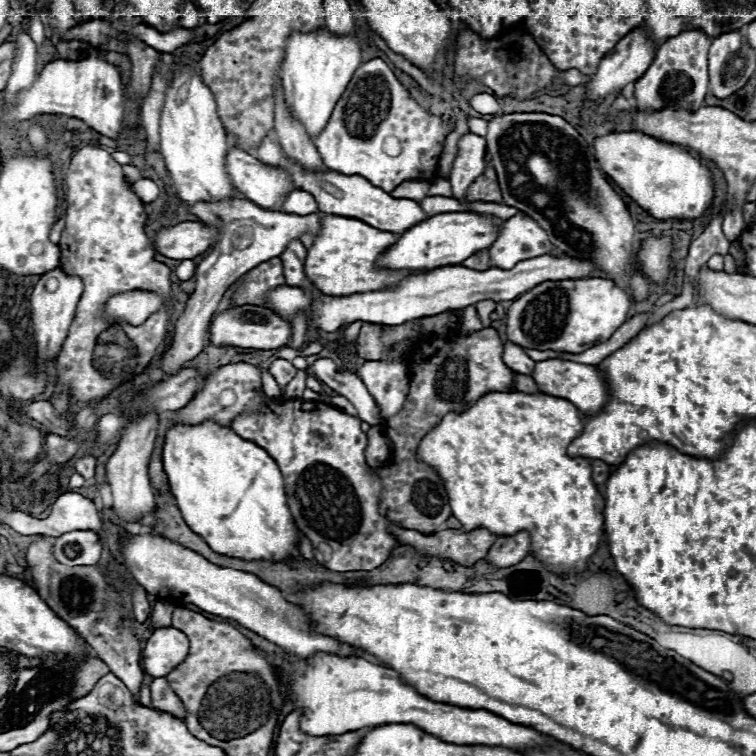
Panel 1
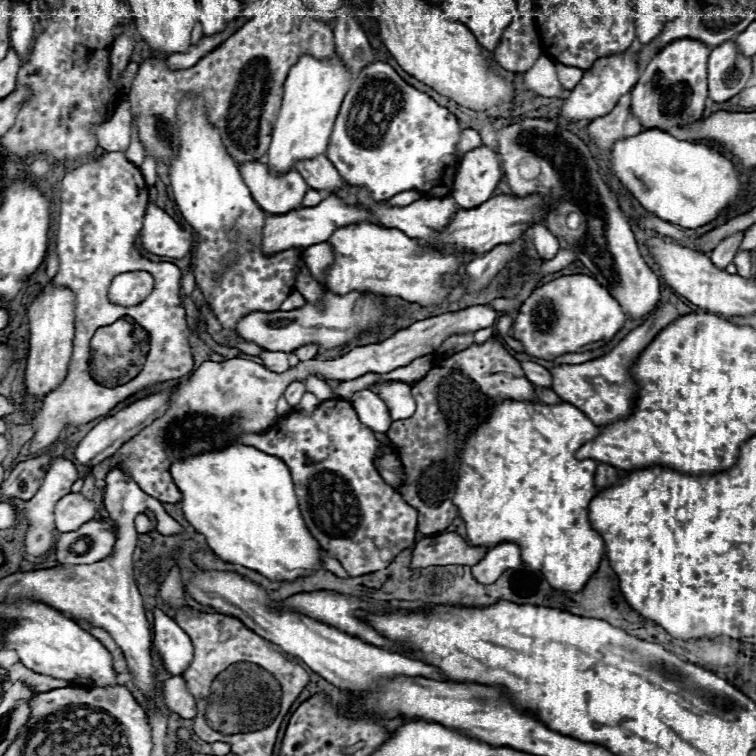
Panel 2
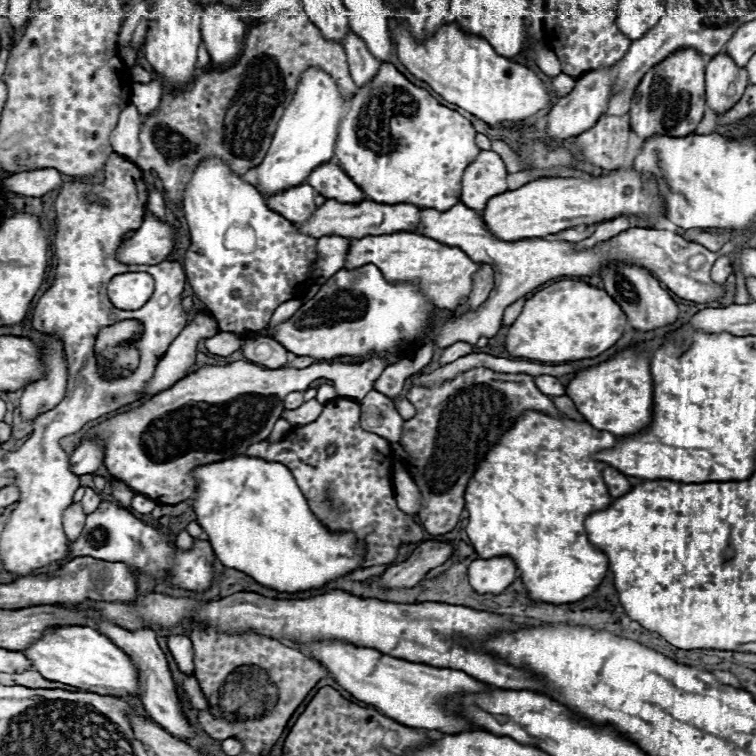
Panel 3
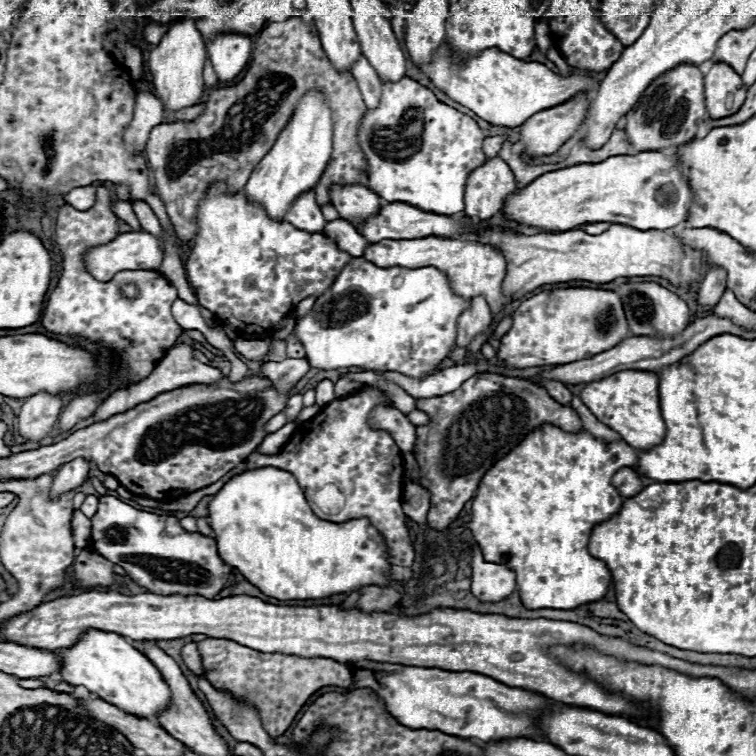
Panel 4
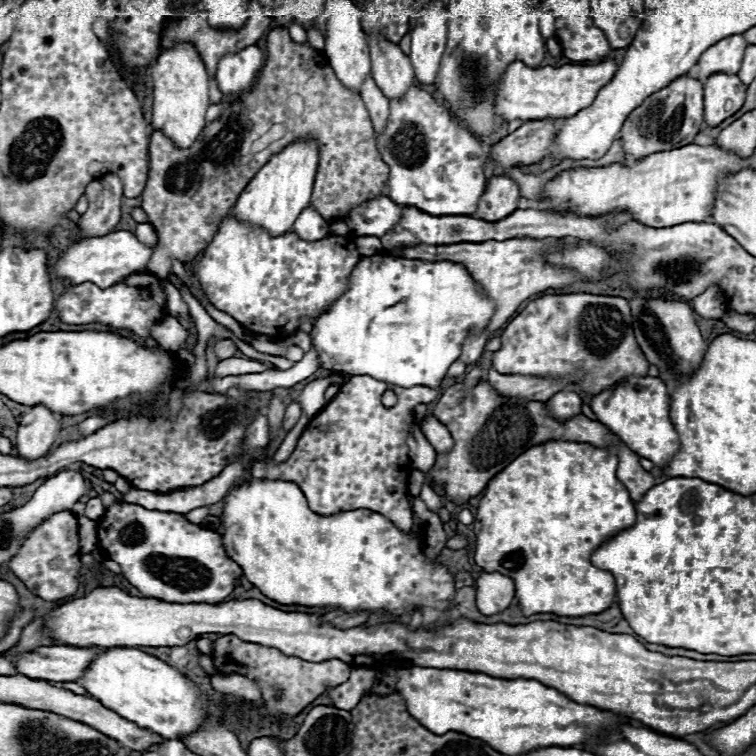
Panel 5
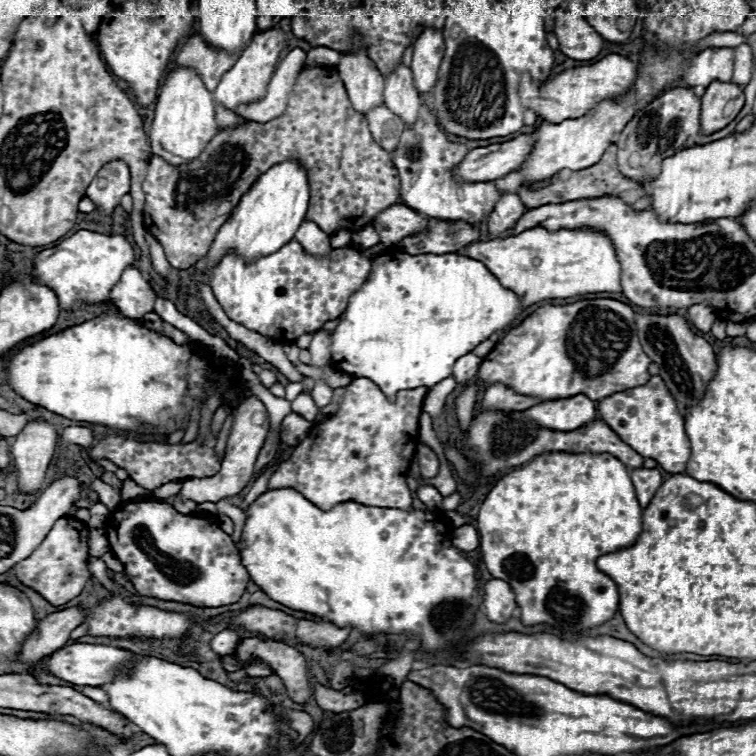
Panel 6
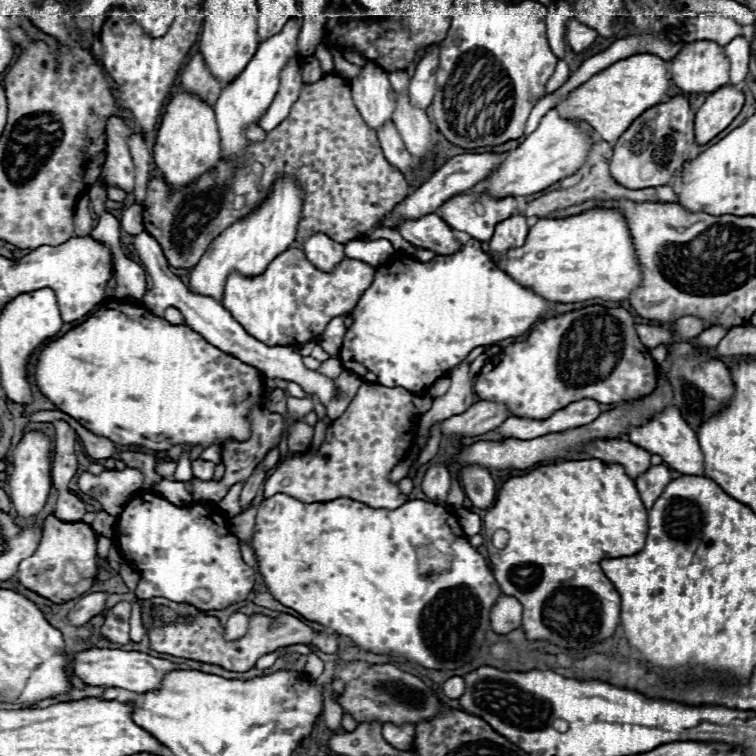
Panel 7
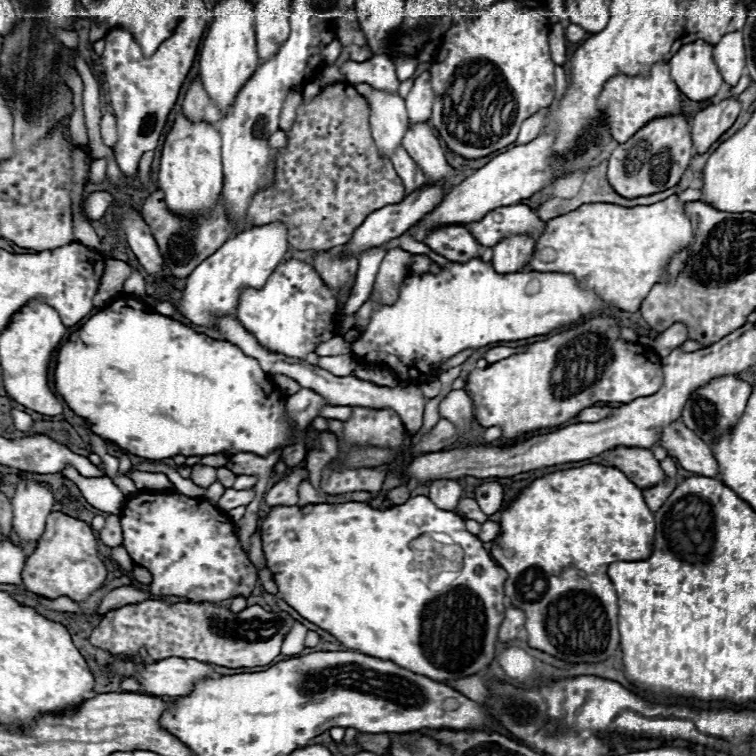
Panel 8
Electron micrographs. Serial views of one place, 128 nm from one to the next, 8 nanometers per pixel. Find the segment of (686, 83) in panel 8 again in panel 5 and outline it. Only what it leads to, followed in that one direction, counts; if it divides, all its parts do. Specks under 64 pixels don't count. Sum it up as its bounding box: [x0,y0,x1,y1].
[698,34,748,80]

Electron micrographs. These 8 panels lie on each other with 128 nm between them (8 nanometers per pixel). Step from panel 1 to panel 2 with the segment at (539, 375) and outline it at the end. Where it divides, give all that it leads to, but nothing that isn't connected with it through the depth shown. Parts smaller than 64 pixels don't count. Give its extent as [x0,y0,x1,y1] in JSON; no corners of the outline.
[552,304,678,426]

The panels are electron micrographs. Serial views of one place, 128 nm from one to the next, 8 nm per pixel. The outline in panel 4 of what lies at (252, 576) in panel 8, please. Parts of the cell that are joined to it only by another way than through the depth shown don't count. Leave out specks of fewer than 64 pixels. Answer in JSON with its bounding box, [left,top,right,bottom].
[90,496,230,598]

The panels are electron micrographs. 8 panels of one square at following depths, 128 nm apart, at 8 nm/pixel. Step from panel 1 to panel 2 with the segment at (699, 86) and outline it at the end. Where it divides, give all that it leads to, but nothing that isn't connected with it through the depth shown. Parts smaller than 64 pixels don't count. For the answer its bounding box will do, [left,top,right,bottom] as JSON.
[632,38,710,128]

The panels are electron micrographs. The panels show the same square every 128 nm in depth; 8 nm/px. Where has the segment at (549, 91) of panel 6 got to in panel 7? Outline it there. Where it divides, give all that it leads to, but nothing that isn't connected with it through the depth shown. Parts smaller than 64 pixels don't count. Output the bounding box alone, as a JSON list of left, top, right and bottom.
[556,54,668,142]

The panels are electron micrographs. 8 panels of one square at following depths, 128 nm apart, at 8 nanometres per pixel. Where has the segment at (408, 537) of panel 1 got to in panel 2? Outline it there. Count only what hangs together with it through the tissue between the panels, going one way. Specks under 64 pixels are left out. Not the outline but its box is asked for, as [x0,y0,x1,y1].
[410,532,486,568]

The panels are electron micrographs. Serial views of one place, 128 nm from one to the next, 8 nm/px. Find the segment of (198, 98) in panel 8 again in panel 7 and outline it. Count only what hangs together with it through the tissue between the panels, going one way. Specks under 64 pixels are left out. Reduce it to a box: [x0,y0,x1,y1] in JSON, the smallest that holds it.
[179,54,222,106]

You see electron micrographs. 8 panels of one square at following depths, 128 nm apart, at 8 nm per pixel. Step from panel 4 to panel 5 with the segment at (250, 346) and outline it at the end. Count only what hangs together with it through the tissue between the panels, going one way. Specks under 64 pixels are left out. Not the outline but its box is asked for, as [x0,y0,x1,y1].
[214,340,236,360]

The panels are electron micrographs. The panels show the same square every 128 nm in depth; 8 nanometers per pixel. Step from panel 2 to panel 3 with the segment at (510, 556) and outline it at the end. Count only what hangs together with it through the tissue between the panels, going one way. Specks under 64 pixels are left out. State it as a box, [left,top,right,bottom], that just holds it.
[468,556,516,594]

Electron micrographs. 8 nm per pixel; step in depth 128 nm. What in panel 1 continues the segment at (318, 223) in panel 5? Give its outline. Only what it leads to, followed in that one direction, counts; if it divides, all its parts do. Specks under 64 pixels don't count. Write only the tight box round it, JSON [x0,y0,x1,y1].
[224,146,294,208]

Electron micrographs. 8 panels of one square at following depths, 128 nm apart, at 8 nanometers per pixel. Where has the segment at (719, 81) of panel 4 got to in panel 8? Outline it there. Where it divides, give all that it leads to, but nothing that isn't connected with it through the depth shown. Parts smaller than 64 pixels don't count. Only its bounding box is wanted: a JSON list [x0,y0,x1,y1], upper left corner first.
[692,98,740,154]

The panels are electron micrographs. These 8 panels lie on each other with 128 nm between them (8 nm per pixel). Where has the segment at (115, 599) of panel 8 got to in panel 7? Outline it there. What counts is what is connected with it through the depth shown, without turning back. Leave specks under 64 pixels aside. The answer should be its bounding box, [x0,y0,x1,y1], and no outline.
[68,592,108,626]

